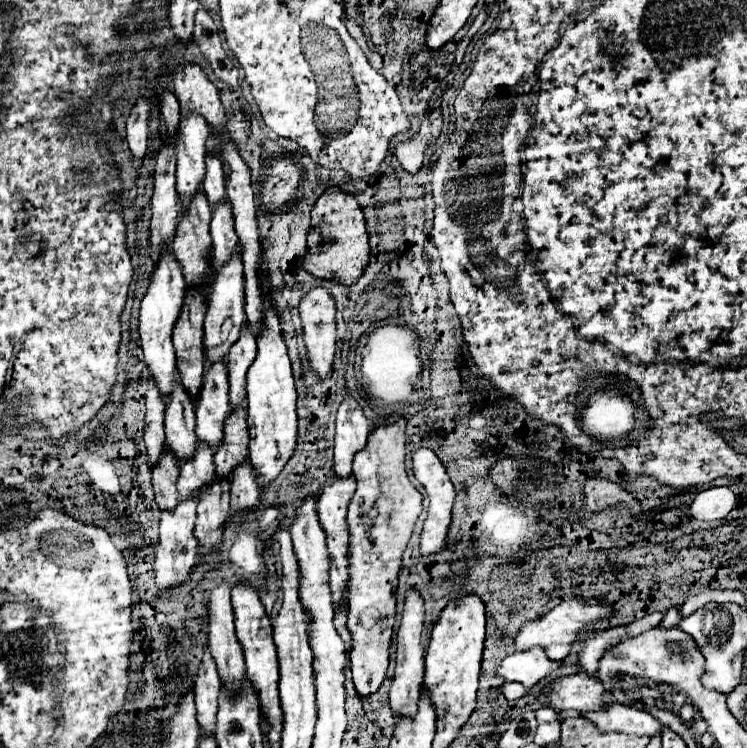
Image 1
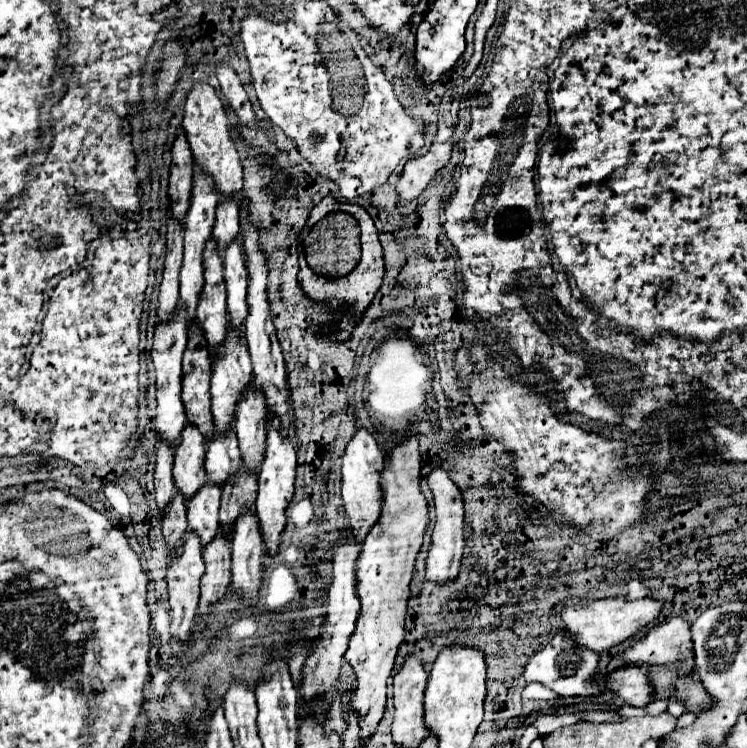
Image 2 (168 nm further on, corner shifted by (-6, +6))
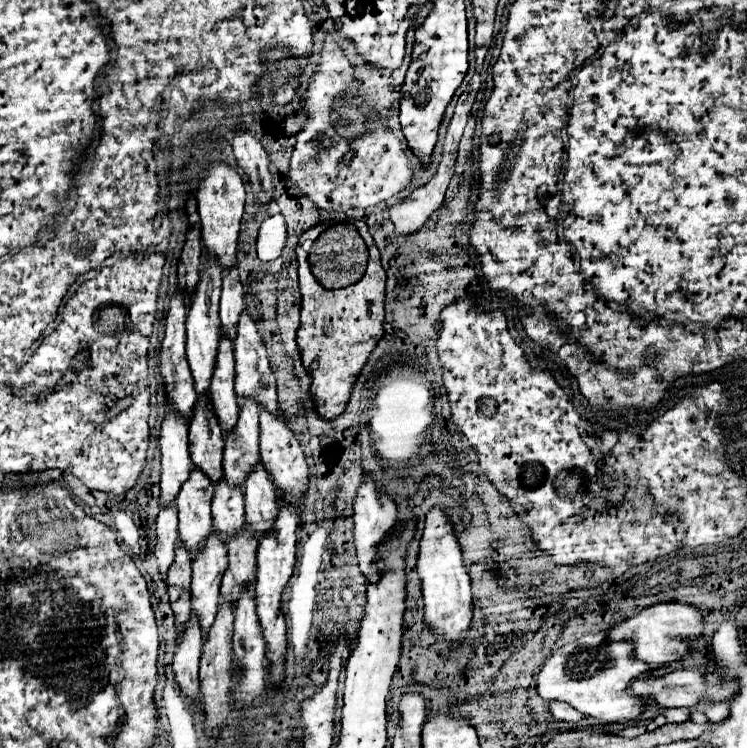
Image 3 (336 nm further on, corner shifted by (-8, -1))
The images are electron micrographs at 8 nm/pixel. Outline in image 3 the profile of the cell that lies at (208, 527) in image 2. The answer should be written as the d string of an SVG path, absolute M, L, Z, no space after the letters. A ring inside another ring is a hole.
M215 534L205 540L203 552L199 552L199 556L193 560L191 600L193 612L201 624L203 640L209 634L209 628L217 616L217 604L221 604L219 586L227 564L227 546Z

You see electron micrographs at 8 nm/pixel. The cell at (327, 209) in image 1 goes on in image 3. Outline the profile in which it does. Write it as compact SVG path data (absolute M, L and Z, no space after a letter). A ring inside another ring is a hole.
M353 220L353 222L357 222L357 230L361 232L361 238L365 240L365 244L369 244L369 264L367 264L367 272L365 272L365 276L359 282L355 282L353 286L341 288L341 290L325 290L323 286L319 286L317 278L313 276L313 272L309 268L309 262L307 260L299 260L299 286L301 286L303 302L301 302L301 328L297 332L297 346L299 346L301 362L307 368L307 372L311 374L311 378L313 378L309 394L313 398L313 404L315 404L317 414L323 420L333 420L333 418L337 418L345 410L345 406L349 402L349 396L351 396L351 390L355 386L357 376L361 374L361 370L367 364L371 352L375 350L377 342L385 334L383 332L383 318L385 318L385 312L383 312L383 300L385 300L385 270L383 270L381 260L379 260L379 250L375 246L371 234L367 232L367 224L365 222L359 222L359 220Z

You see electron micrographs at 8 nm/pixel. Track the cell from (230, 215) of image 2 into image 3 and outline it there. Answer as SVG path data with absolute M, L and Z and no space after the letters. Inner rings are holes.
M233 268L223 276L223 292L221 292L221 324L225 328L225 336L235 340L237 336L237 322L239 314L243 312L243 286L239 282L239 274Z

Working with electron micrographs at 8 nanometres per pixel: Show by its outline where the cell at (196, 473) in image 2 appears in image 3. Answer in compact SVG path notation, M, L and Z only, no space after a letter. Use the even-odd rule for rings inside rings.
M195 468L175 500L179 510L179 540L193 554L193 558L211 534L211 498L211 480Z

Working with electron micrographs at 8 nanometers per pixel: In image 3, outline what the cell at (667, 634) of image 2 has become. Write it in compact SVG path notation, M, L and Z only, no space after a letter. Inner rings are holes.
M709 702L709 704L699 704L695 710L701 710L701 712L705 712L711 724L719 724L719 722L727 720L727 718L729 718L729 714L731 714L731 708L729 708L729 704L715 706L715 704L711 704L711 702Z

